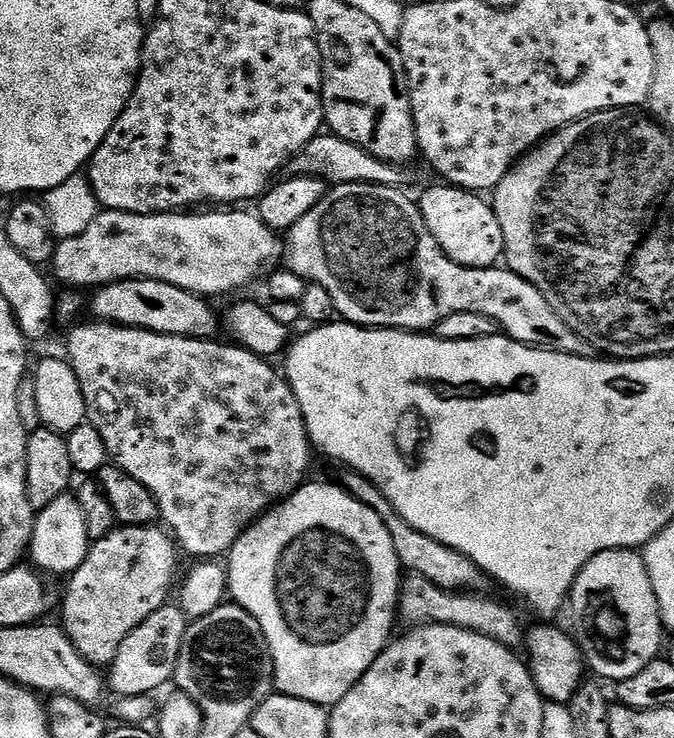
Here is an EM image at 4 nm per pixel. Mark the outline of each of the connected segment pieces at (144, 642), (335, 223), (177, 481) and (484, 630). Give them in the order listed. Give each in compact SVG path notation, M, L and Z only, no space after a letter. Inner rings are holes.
M169 602L164 607L154 610L142 626L138 626L118 646L118 654L113 658L106 684L109 689L121 696L146 696L156 694L164 683L171 681L176 674L176 663L182 650L182 638L186 638L186 630L190 621L188 616L175 603Z
M338 184L329 187L324 193L322 202L318 202L318 206L314 206L314 210L310 210L310 214L306 214L306 218L298 218L295 226L288 229L286 233L286 256L288 252L286 267L294 274L301 276L305 282L322 286L322 290L326 290L326 294L330 294L330 298L334 298L337 313L347 323L358 324L369 330L390 328L420 334L425 330L435 329L436 324L442 322L442 318L450 318L450 314L466 314L469 312L470 314L482 314L486 318L490 318L496 323L497 329L503 335L512 340L517 340L520 344L528 344L531 348L545 348L551 352L570 354L578 358L593 358L594 349L590 346L590 342L586 342L586 338L574 334L574 330L570 330L570 326L566 326L566 322L553 310L550 302L546 302L546 298L542 298L542 294L538 294L538 290L534 286L530 286L530 282L526 282L526 278L514 274L506 266L467 268L453 262L438 246L434 234L430 234L430 230L420 213L419 203L413 197L411 200L406 193L400 191L404 190L399 187L387 188L386 186L374 186L373 184Z
M91 323L80 324L69 334L66 353L66 359L72 365L82 388L82 398L88 411L87 423L95 426L98 434L102 434L102 442L106 442L111 463L117 468L124 468L130 478L142 482L142 486L150 490L150 494L156 499L156 505L160 507L160 520L183 551L185 548L190 555L196 556L192 558L223 557L232 551L240 535L251 524L256 523L269 508L274 508L281 500L293 496L300 485L305 483L310 441L304 425L304 415L292 393L292 385L268 365L271 363L265 357L256 356L232 342L215 344L217 341L212 338L195 340L193 336L167 336L141 328L127 328L121 324Z
M405 575L400 582L400 602L398 605L398 616L401 621L405 620L405 625L419 626L422 624L457 624L460 628L481 632L484 636L497 640L498 643L504 644L508 649L515 649L516 643L523 641L526 636L525 629L520 629L520 620L504 604L498 604L494 600L487 600L487 595L473 594L467 590L463 592L448 592L445 588L434 586L421 576Z

